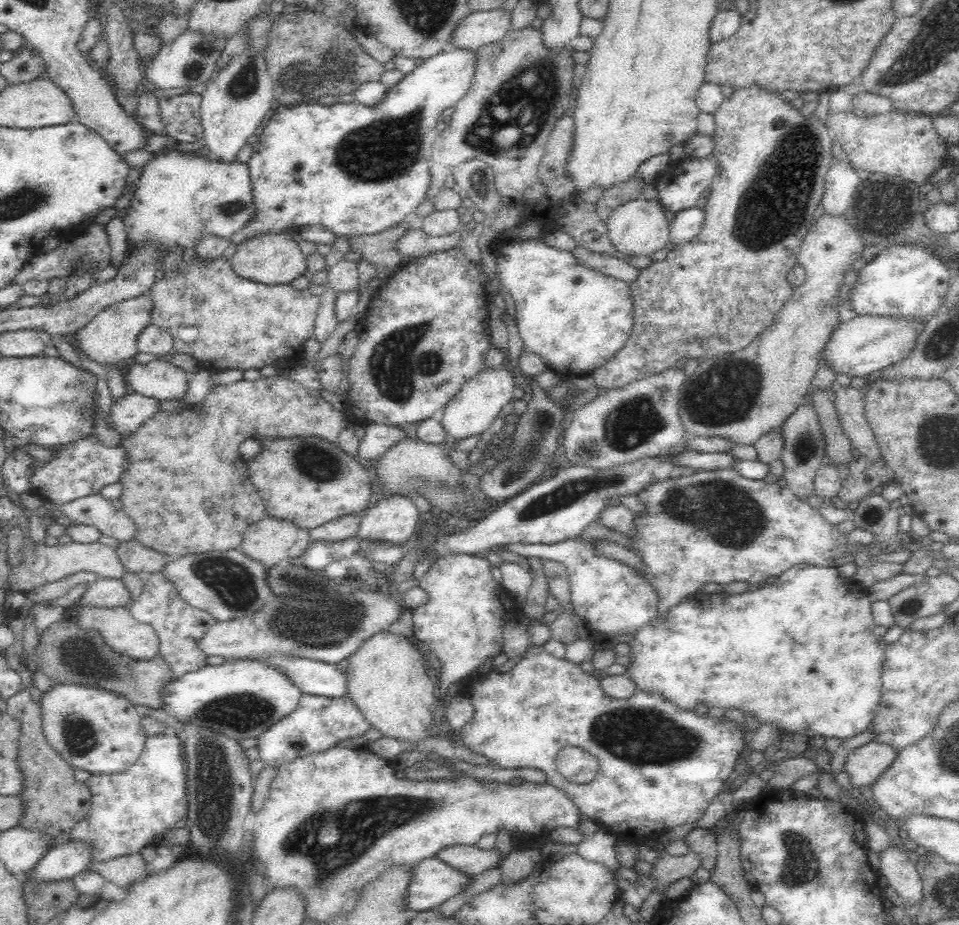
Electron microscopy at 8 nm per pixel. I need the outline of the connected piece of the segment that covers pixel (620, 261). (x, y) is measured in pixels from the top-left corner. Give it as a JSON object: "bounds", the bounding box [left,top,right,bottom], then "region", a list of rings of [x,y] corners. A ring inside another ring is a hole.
{"bounds":[571,246,640,284],"region":[[[580,246],[571,250],[580,264],[585,264],[602,274],[617,278],[628,284],[632,282],[640,272],[639,269],[631,265],[630,259],[620,255],[609,255],[606,253],[595,253],[583,249]]]}

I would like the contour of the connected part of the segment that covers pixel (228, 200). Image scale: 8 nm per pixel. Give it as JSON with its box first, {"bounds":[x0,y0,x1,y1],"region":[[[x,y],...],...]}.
{"bounds":[122,144,256,250],"region":[[[176,144],[166,145],[156,152],[154,157],[143,164],[138,177],[133,200],[128,206],[128,214],[122,218],[129,246],[144,246],[146,242],[155,242],[163,250],[172,248],[195,248],[204,234],[213,234],[220,238],[230,239],[244,225],[254,218],[256,207],[252,206],[253,192],[247,163],[222,162],[210,155],[202,156],[195,152],[178,151]]]}

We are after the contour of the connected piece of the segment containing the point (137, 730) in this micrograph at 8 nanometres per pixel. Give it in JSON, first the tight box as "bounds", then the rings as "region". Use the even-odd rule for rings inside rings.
{"bounds":[39,684,146,774],"region":[[[54,684],[39,701],[42,728],[48,744],[74,769],[93,774],[116,774],[134,764],[143,751],[146,731],[141,723],[141,711],[121,694],[100,688]]]}

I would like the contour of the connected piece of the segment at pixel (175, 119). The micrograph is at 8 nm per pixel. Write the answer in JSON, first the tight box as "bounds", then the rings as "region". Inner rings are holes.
{"bounds":[159,94,203,142],"region":[[[201,94],[159,96],[159,113],[168,135],[177,142],[203,142]]]}

